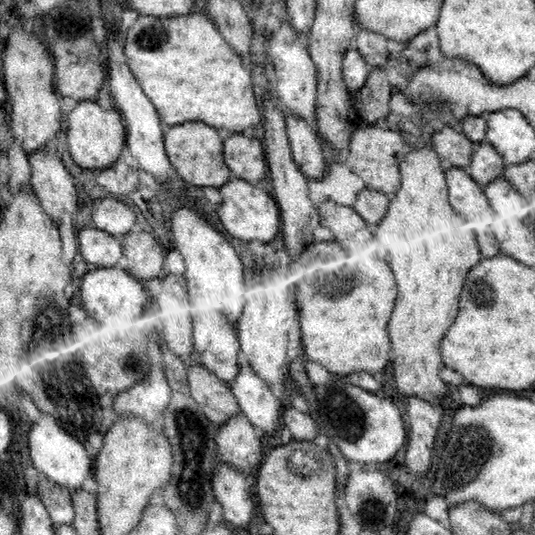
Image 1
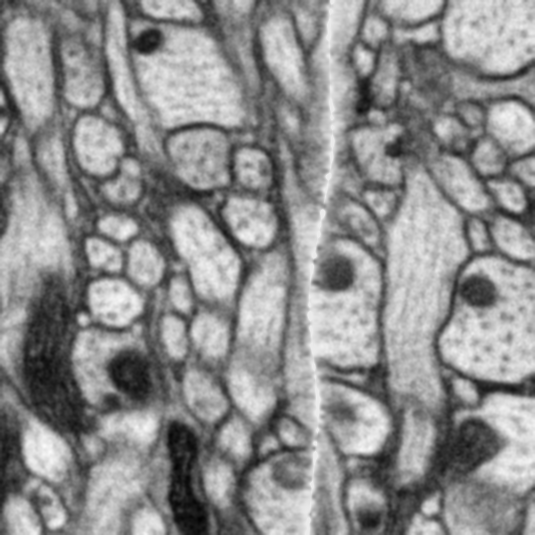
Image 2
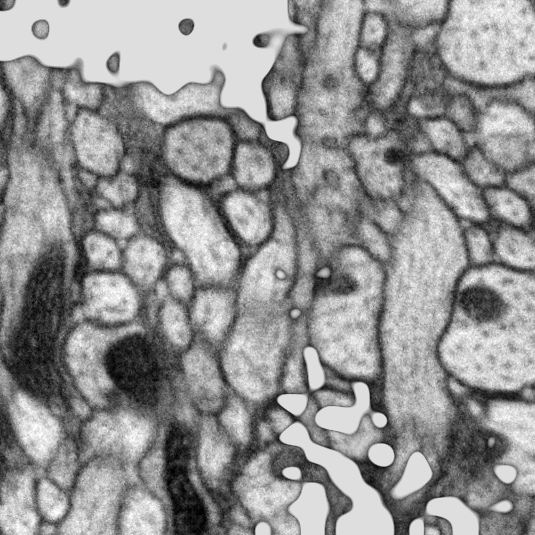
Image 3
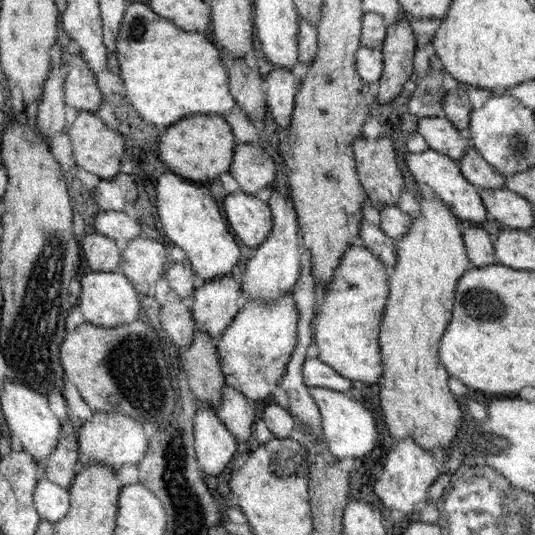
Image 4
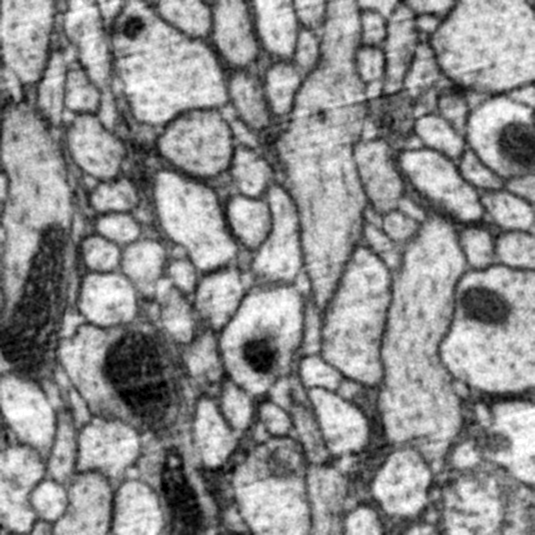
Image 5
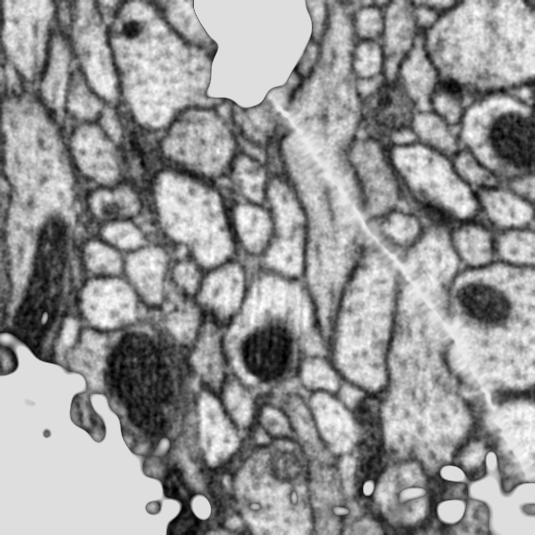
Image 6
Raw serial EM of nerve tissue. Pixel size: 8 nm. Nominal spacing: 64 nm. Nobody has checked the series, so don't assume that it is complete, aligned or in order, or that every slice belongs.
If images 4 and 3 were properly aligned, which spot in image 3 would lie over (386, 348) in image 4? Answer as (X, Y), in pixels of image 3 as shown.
(386, 348)

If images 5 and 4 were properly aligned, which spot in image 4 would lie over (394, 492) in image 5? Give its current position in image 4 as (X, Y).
(394, 492)

